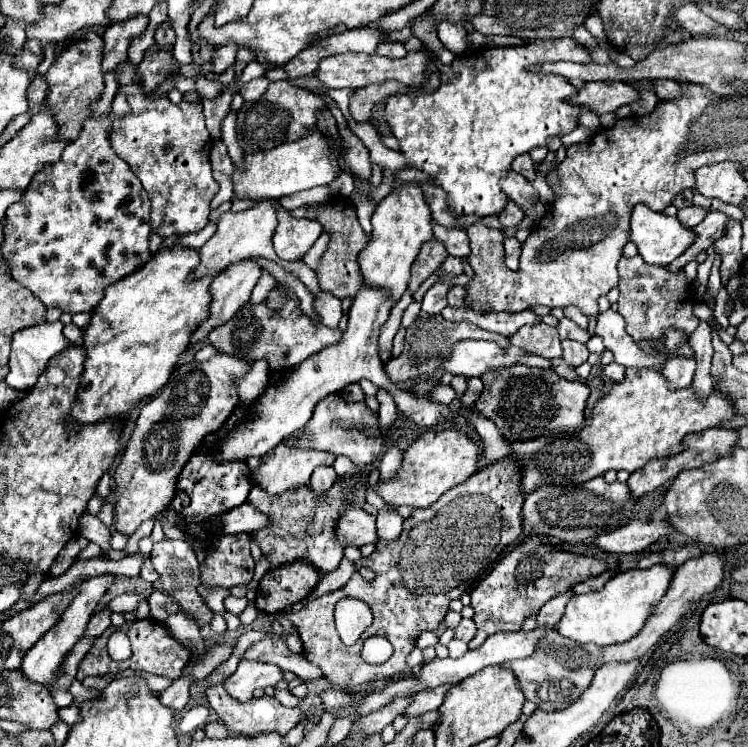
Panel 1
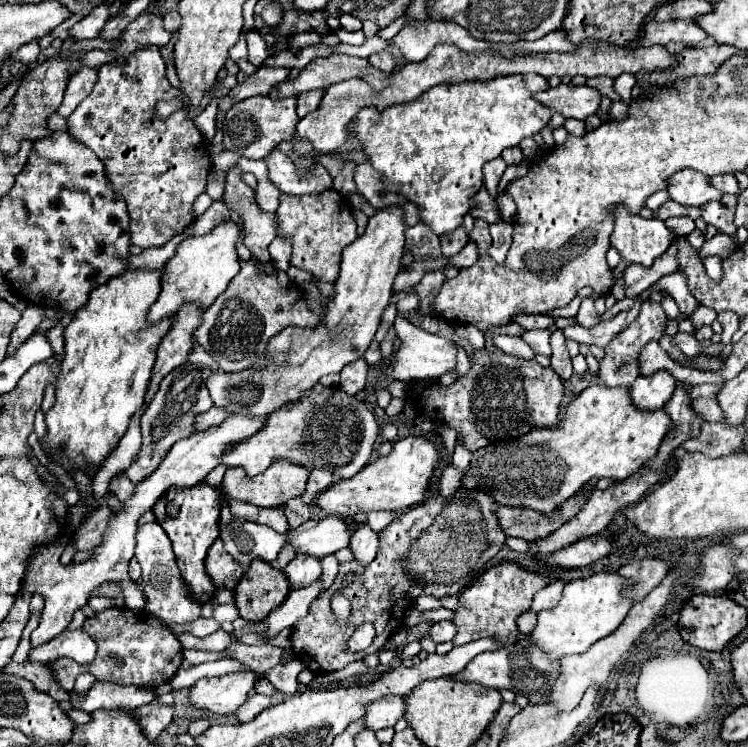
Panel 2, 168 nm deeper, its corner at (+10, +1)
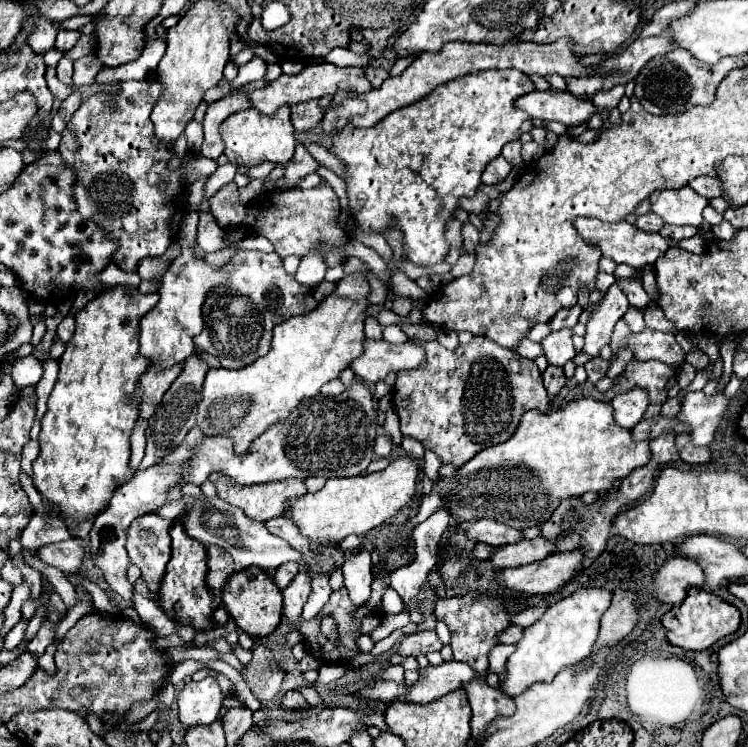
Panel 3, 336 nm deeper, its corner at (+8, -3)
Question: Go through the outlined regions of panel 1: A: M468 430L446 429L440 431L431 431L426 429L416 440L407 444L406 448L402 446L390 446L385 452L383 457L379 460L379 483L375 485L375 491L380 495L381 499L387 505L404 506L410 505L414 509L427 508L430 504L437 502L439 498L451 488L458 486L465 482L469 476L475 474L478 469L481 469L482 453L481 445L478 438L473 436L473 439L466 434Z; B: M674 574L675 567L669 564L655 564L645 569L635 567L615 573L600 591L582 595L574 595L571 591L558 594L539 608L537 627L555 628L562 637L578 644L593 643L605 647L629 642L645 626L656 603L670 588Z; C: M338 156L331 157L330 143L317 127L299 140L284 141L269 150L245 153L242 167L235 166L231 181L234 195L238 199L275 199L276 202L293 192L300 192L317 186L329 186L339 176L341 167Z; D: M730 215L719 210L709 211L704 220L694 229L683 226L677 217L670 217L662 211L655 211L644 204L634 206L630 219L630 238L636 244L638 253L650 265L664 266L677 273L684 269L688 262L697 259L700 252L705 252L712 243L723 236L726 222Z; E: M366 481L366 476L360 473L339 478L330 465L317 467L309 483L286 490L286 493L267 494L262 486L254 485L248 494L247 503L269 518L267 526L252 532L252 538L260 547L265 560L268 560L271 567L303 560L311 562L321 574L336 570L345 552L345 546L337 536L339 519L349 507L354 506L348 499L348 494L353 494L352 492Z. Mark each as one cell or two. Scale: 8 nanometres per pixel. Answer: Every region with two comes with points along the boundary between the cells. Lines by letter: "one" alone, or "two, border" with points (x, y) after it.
A: two, border (402, 449), (400, 465), (396, 473), (387, 481), (379, 483)
B: two, border (574, 595), (566, 603), (563, 614), (554, 627)
C: one
D: two, border (693, 229), (696, 234), (693, 244), (675, 260), (664, 266)
E: two, border (338, 476), (321, 493), (317, 493), (310, 483)

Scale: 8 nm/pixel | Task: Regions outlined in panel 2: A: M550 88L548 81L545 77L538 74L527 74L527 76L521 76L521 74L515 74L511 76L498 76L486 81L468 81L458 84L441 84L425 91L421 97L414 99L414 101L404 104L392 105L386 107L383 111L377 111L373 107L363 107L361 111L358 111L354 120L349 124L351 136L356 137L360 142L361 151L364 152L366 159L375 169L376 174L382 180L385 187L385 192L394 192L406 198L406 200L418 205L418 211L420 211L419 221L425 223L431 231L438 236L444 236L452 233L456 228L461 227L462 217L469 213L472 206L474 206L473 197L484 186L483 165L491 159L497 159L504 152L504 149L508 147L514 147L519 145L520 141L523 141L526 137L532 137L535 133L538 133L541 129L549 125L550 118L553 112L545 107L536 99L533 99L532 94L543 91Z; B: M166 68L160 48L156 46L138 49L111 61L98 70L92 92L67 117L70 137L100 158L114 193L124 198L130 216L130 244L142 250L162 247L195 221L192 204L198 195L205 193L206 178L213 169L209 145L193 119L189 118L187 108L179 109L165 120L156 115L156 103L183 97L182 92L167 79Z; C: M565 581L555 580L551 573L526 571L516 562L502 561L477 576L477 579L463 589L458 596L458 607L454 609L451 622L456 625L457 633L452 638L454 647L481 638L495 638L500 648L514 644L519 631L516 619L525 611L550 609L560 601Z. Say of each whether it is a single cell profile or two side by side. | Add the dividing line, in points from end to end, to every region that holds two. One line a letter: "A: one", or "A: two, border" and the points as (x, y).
A: one
B: one
C: two, border (554, 580), (535, 593), (529, 606), (530, 609)

